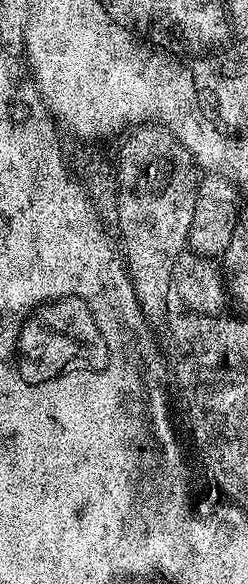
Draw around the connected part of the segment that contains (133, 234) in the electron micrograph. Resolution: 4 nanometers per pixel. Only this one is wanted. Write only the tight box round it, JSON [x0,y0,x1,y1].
[114,123,201,322]

